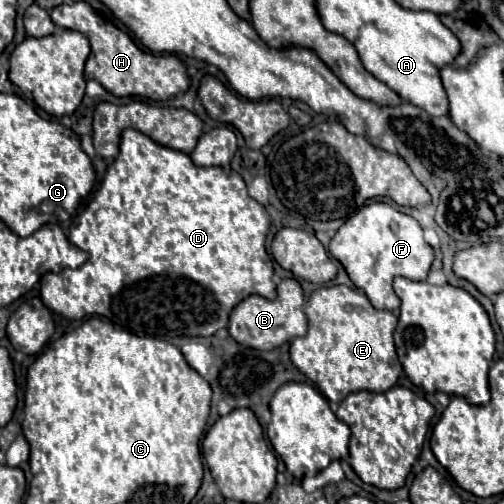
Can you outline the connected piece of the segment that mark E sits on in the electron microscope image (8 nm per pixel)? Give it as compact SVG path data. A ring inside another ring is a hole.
M323 286L311 294L305 314L309 330L303 338L293 340L291 360L319 386L327 400L341 402L351 392L367 390L379 394L395 386L403 368L393 344L397 326L393 312L373 308L363 292L349 286Z

